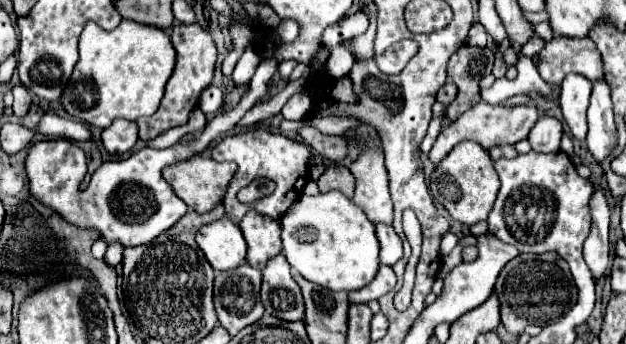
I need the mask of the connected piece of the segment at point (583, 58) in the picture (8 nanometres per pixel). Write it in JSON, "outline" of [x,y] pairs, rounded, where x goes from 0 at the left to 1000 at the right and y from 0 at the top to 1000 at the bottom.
{"outline":[[[904,105],[885,110],[885,116],[872,122],[872,134],[856,163],[859,163],[859,203],[863,203],[866,227],[872,227],[872,238],[895,244],[898,227],[911,209],[930,215],[939,233],[962,227],[962,169],[949,134],[949,122],[942,122],[942,110],[904,110]]]}

